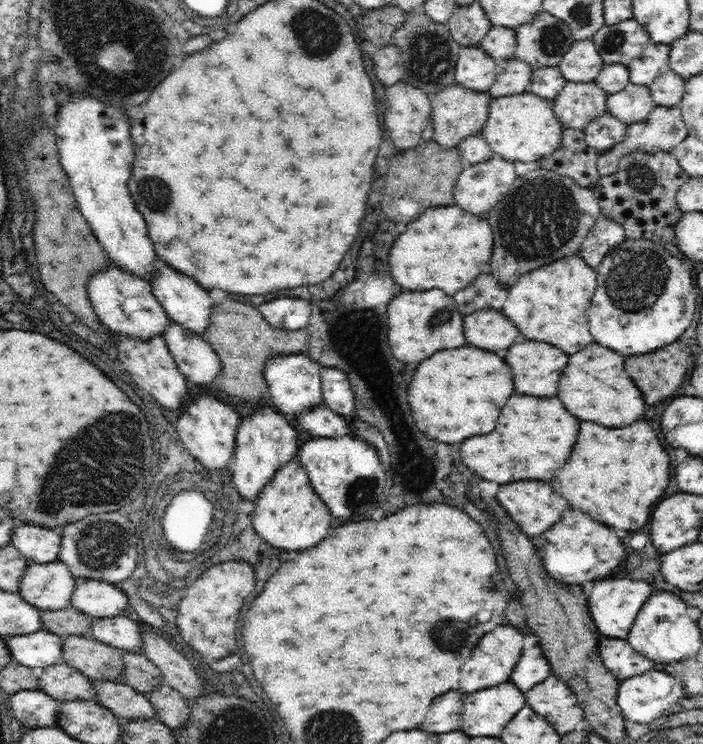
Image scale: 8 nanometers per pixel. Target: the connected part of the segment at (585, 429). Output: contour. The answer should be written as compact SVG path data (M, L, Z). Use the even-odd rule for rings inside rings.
M638 420L624 428L606 428L606 426L598 426L594 422L580 422L580 434L578 434L576 446L572 450L572 456L556 472L552 486L572 506L588 508L588 512L592 512L592 508L594 508L600 516L600 518L594 518L596 522L604 522L608 526L624 528L624 530L638 530L650 520L652 508L658 504L658 500L662 498L662 494L668 486L668 476L670 476L668 454L660 444L658 434L654 432L654 428L648 422Z

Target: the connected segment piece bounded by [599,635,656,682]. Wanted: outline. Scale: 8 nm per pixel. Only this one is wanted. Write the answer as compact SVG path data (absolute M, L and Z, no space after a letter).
M601 635L599 638L599 651L601 659L609 672L620 682L644 674L654 669L654 664L656 664L653 660L636 652L627 639L623 638Z

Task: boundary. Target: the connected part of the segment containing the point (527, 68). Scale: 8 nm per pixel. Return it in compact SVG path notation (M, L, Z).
M514 57L497 62L496 80L488 93L493 98L522 94L530 89L532 67L522 59Z

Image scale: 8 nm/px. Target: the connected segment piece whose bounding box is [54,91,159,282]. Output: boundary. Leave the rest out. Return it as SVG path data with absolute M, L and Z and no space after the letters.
M76 91L61 104L54 129L60 162L69 176L78 208L110 262L151 282L159 260L146 228L147 222L128 190L134 160L128 114L96 97Z

